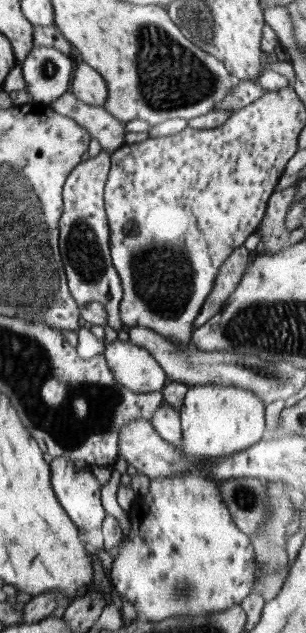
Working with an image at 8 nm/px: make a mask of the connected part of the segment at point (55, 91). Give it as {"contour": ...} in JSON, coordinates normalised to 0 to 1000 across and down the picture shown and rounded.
{"contour":[[[108,74],[69,100],[82,141],[108,160],[160,166],[229,142],[245,98],[193,79]]]}

